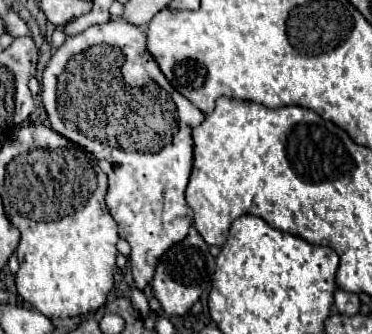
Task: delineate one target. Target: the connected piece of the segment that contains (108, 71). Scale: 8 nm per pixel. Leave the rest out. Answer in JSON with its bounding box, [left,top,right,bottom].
[40,20,204,290]

